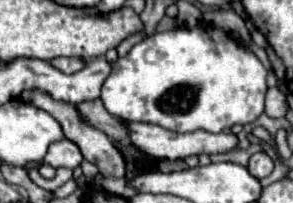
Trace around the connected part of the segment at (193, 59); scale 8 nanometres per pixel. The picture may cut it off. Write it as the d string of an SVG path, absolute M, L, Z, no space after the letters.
M204 24L204 28L194 26L156 32L150 38L138 42L130 54L114 62L110 76L102 86L102 102L112 116L122 120L158 124L176 132L222 132L234 124L244 126L254 122L264 112L266 90L266 68L256 58L256 54L234 40L228 32L212 24Z

